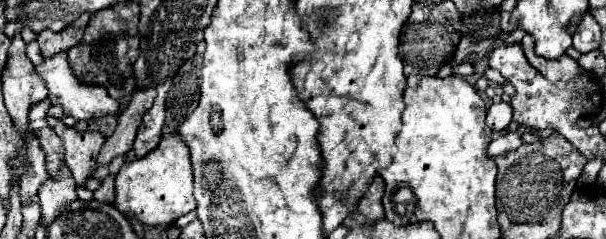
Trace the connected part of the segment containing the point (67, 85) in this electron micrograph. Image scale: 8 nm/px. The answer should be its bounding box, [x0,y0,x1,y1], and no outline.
[27,41,119,121]

